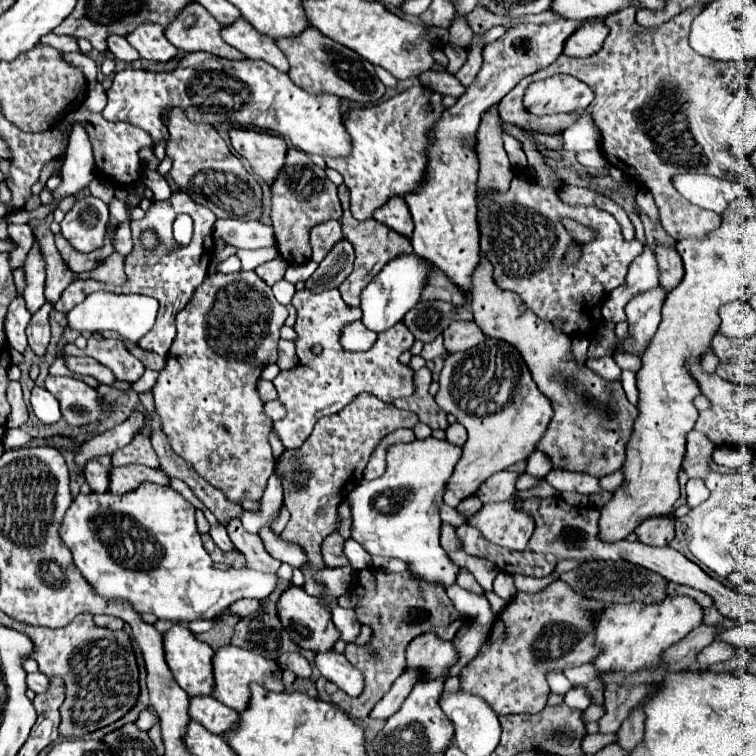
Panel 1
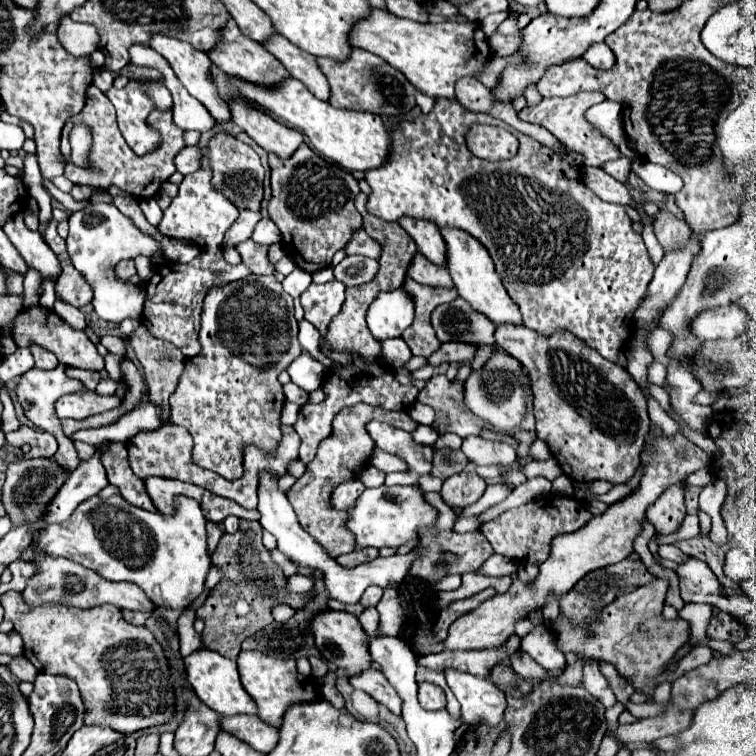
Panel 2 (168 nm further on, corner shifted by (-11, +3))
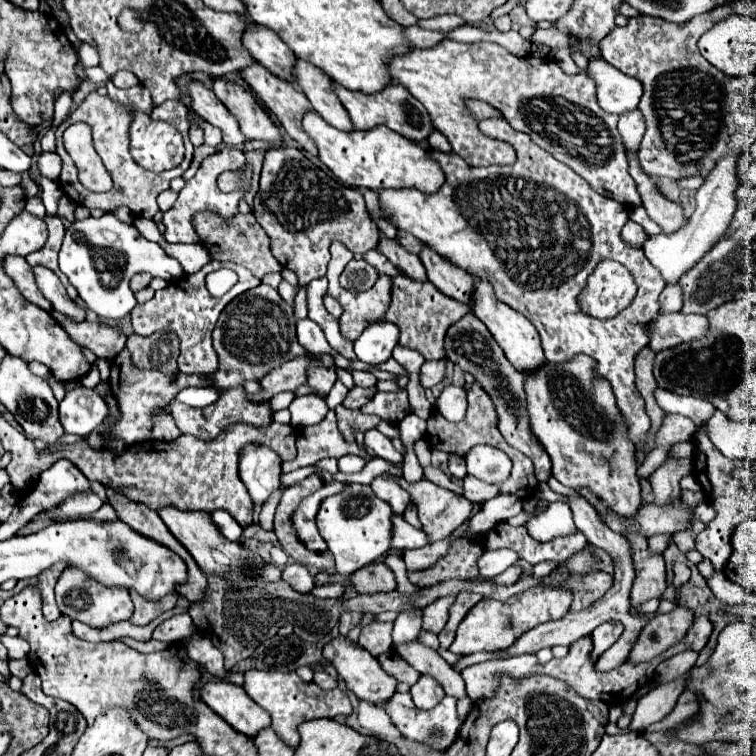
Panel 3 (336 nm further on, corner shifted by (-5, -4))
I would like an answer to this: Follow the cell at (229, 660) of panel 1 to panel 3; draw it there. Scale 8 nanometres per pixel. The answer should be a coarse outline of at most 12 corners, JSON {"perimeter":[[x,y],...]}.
{"perimeter":[[246,671],[244,691],[298,747],[298,725],[350,715],[342,689],[296,673]]}

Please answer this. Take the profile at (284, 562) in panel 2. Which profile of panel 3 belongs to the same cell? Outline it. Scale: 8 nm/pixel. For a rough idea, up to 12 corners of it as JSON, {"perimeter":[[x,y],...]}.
{"perimeter":[[286,565],[282,579],[298,593],[310,593],[314,579],[304,565]]}

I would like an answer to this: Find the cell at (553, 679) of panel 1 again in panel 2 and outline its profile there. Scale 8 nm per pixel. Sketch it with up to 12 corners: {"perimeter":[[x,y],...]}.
{"perimeter":[[536,626],[522,638],[528,652],[550,672],[566,670],[552,630]]}

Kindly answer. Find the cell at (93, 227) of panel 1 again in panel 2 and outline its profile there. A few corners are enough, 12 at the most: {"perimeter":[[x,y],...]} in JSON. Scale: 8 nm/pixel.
{"perimeter":[[114,204],[70,216],[76,270],[92,278],[98,318],[142,318],[144,288],[112,268],[160,246]]}

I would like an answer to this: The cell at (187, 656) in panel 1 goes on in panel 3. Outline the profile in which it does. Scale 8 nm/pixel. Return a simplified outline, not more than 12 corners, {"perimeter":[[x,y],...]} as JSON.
{"perimeter":[[206,683],[200,697],[246,737],[270,715],[234,683]]}

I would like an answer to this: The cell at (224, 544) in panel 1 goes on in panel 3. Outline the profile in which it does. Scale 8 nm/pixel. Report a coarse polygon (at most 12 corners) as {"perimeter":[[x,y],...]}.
{"perimeter":[[216,509],[212,515],[214,525],[228,541],[238,541],[242,527],[226,513]]}

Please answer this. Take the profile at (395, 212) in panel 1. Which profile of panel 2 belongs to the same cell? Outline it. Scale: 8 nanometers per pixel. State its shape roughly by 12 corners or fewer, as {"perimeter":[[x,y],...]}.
{"perimeter":[[400,218],[418,250],[444,266],[444,240],[434,222]]}

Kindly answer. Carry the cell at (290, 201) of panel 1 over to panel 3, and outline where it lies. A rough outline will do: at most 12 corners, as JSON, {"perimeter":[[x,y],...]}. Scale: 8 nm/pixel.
{"perimeter":[[300,149],[266,151],[254,217],[300,285],[330,243],[378,245],[358,189]]}

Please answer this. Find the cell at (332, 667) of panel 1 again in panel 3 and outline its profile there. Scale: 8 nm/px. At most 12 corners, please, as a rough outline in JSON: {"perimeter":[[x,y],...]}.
{"perimeter":[[408,693],[384,705],[400,733],[446,751],[462,721],[456,699],[422,711]]}

